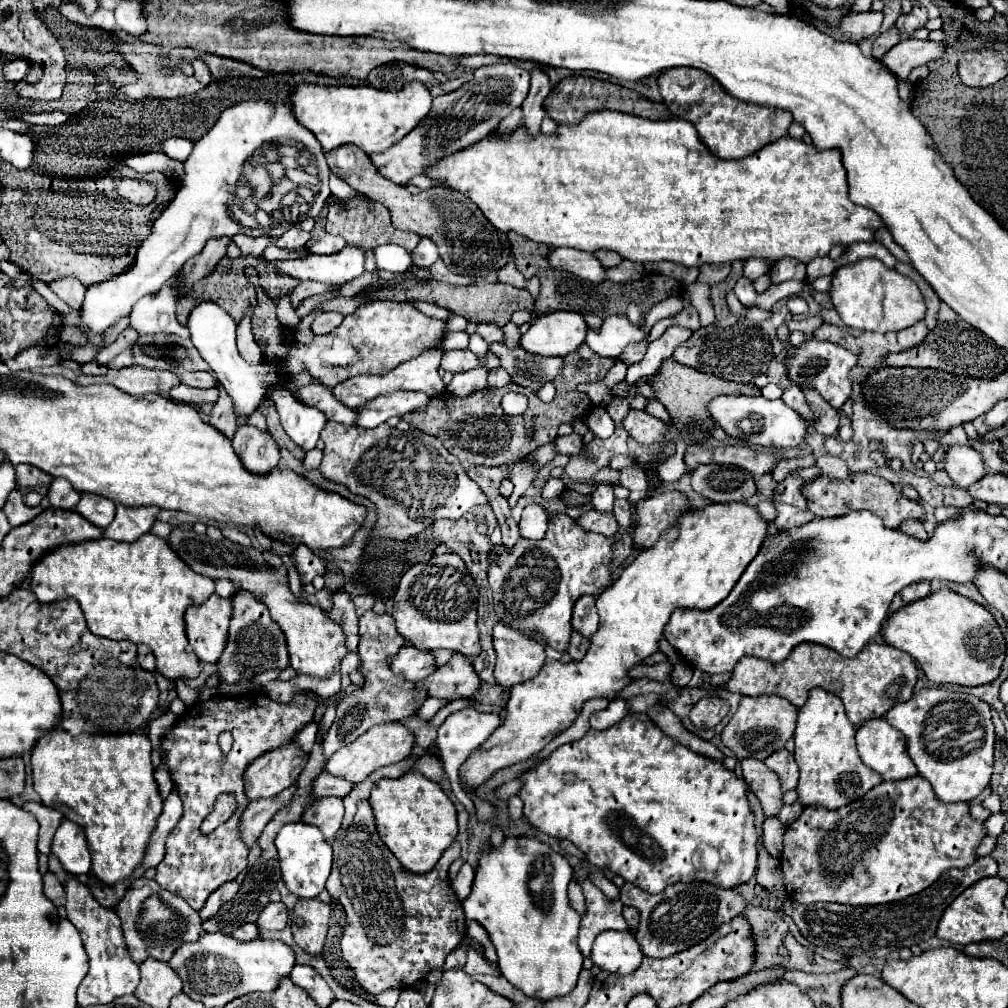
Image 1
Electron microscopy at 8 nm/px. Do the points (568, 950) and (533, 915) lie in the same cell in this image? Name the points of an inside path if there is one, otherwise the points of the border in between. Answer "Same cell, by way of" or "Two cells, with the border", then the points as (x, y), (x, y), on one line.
Same cell, by way of (556, 941), (546, 922)

